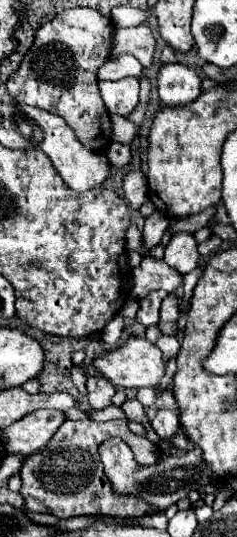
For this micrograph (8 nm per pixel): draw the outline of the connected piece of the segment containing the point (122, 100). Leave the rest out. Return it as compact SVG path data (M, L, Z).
M124 77L118 81L100 81L98 85L104 105L108 107L110 113L126 117L138 105L138 79L136 77Z

